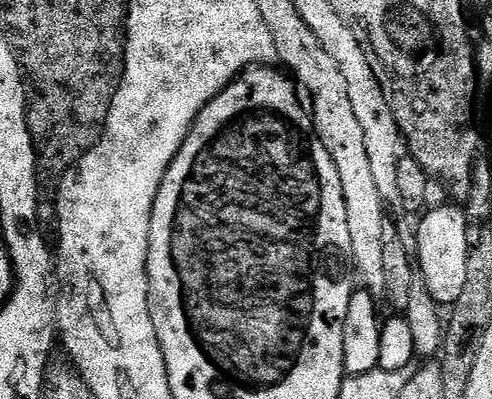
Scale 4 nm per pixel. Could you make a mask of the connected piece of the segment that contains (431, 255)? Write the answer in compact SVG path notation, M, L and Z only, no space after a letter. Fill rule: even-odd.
M448 202L444 207L429 209L424 215L426 216L415 227L417 246L414 254L418 272L433 300L439 307L448 308L460 298L466 283L468 250L466 211L461 205Z

